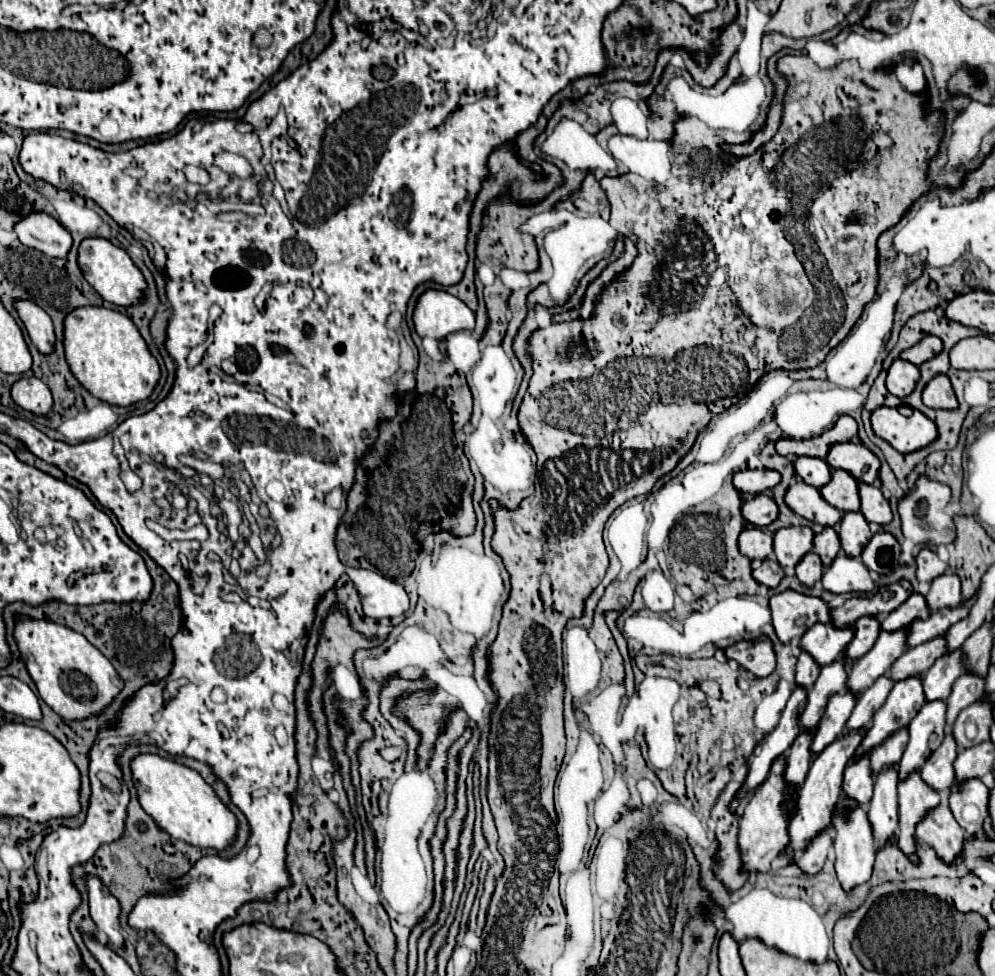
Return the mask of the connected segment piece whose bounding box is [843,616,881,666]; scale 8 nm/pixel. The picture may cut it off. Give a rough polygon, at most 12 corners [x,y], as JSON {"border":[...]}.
{"border":[[877,618],[853,624],[855,636],[843,652],[851,666],[873,648],[881,632]]}

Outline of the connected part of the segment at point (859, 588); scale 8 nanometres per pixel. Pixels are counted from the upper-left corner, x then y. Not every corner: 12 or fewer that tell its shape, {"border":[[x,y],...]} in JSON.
{"border":[[839,554],[821,578],[833,594],[871,592],[873,580],[859,558]]}

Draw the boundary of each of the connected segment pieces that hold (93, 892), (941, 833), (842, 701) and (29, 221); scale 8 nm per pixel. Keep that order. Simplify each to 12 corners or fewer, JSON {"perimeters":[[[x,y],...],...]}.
{"perimeters":[[[87,876],[89,912],[113,946],[123,948],[119,900]],[[947,806],[917,824],[917,838],[945,864],[963,852],[965,830]],[[835,694],[811,740],[817,758],[843,734],[857,698]],[[43,212],[17,222],[25,246],[51,258],[65,258],[71,234]]]}

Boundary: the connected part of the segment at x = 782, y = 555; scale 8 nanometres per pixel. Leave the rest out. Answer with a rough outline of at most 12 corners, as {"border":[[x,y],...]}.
{"border":[[809,526],[775,532],[775,558],[795,568],[813,550]]}

